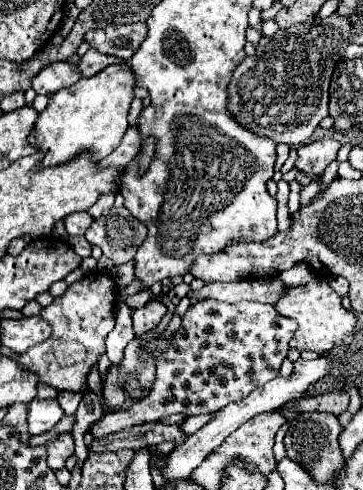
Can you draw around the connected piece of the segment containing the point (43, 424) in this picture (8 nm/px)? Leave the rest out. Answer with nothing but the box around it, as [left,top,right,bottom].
[27,400,63,434]

